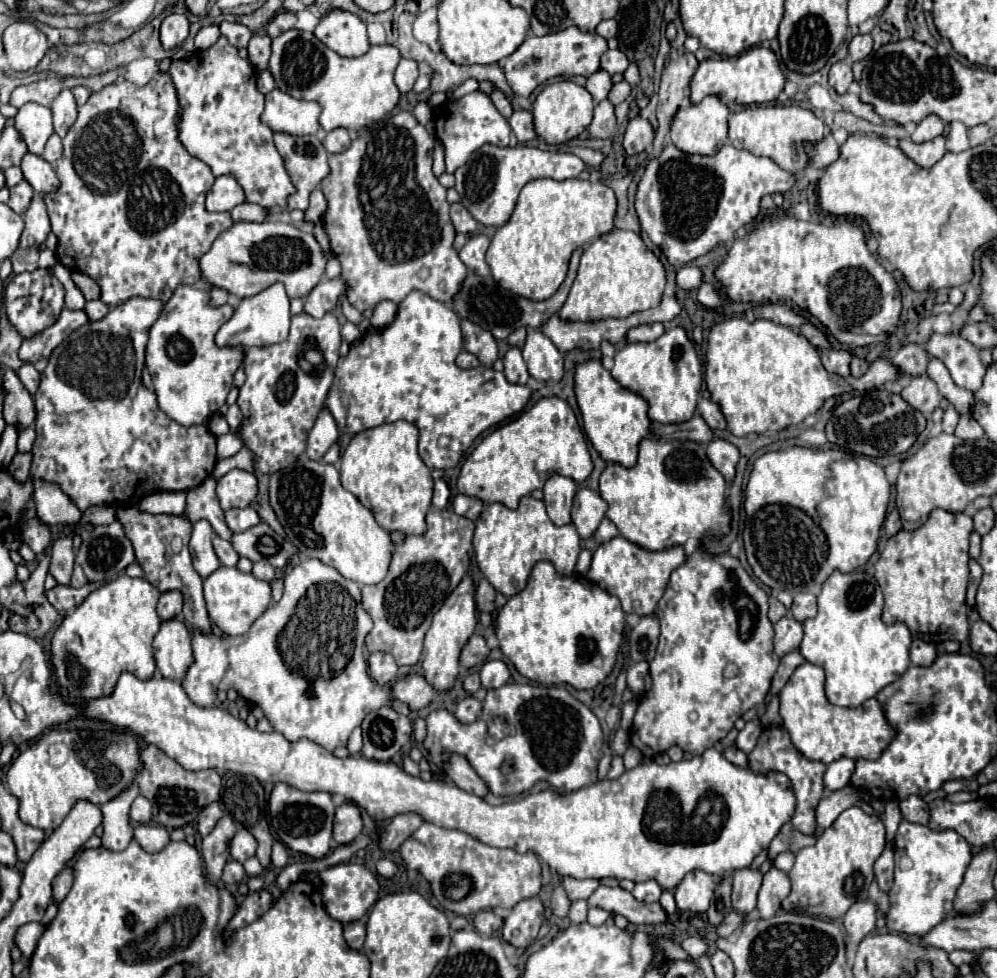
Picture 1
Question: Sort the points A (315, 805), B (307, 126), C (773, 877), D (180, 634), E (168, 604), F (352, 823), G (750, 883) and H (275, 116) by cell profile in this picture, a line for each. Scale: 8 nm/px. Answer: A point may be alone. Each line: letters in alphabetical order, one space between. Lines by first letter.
A
B H
C
D
E
F
G

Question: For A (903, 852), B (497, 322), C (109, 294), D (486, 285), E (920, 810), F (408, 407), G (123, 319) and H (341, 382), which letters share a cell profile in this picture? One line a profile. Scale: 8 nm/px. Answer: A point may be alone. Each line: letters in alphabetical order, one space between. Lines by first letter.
A
B D
C
E
F H
G

